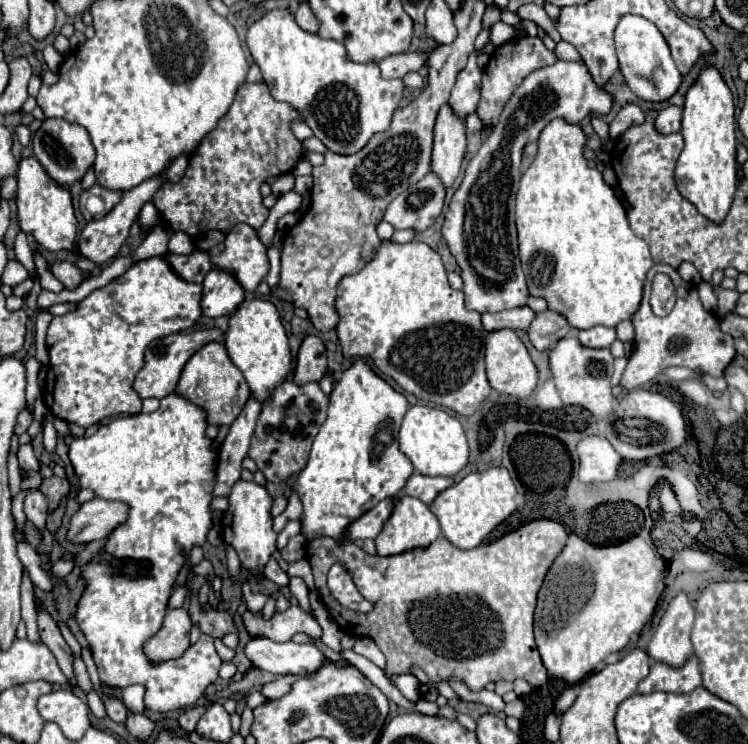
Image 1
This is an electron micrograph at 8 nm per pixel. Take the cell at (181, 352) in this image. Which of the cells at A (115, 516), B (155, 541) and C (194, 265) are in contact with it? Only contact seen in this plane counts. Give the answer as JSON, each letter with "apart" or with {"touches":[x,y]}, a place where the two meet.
{"A":"apart","B":{"touches":[167,393]},"C":"apart"}

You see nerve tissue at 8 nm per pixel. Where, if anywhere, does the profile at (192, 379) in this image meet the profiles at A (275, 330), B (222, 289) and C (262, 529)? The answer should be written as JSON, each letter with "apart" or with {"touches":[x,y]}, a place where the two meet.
{"A":{"touches":[238,368]},"B":"apart","C":"apart"}

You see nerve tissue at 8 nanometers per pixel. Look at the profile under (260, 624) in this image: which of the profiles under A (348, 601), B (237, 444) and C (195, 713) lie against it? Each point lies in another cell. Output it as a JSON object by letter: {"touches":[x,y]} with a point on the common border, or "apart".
{"A":"apart","B":"apart","C":"apart"}

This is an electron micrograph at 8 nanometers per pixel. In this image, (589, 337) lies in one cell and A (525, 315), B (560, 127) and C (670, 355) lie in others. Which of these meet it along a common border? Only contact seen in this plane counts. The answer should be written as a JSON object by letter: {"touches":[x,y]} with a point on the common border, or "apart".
{"A":"apart","B":{"touches":[597,325]},"C":"apart"}

